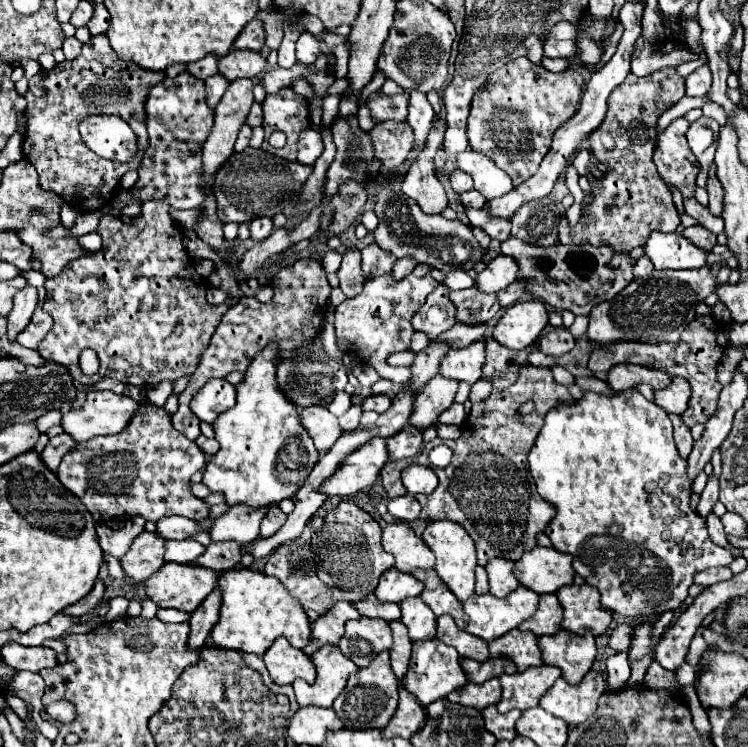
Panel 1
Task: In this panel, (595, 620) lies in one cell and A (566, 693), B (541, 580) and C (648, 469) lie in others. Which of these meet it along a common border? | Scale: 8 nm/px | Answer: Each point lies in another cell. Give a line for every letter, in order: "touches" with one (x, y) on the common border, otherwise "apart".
A: apart
B: touches (563, 586)
C: touches (599, 597)

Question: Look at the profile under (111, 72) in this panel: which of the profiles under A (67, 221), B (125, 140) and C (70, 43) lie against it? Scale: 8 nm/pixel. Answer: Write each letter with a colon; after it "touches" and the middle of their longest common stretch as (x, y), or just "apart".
A: touches (72, 206)
B: touches (100, 155)
C: touches (77, 56)

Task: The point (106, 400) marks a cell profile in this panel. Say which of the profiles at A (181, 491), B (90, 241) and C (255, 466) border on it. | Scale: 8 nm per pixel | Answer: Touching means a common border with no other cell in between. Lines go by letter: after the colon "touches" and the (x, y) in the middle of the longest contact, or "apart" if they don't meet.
A: touches (117, 432)
B: apart
C: apart

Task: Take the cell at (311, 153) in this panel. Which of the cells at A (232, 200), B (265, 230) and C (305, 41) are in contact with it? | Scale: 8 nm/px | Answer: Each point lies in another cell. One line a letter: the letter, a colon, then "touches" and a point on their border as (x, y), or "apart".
A: touches (304, 164)
B: apart
C: apart

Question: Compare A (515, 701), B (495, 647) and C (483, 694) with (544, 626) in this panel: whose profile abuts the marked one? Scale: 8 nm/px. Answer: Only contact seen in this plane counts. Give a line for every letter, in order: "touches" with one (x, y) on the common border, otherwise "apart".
A: apart
B: touches (528, 630)
C: apart

